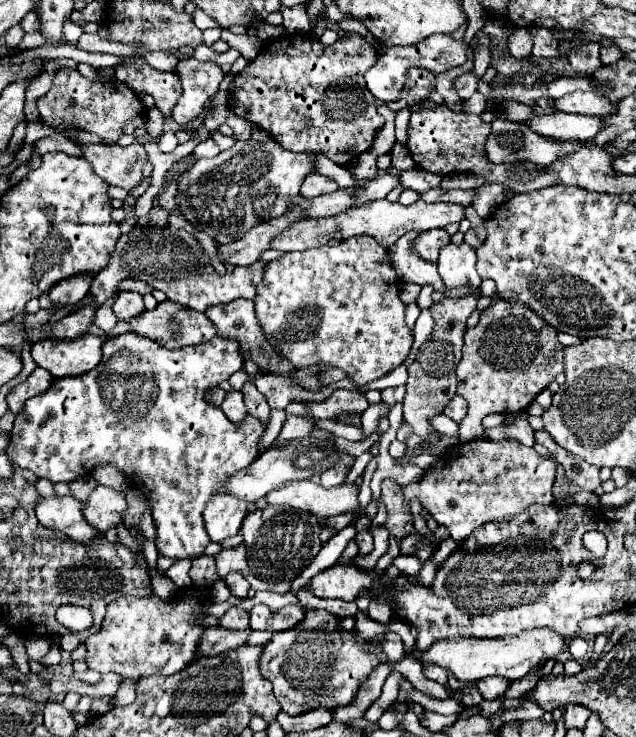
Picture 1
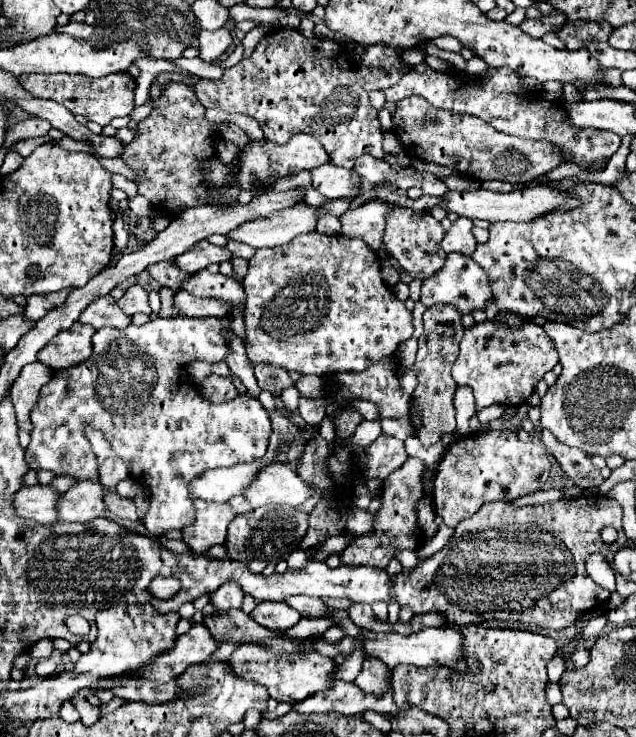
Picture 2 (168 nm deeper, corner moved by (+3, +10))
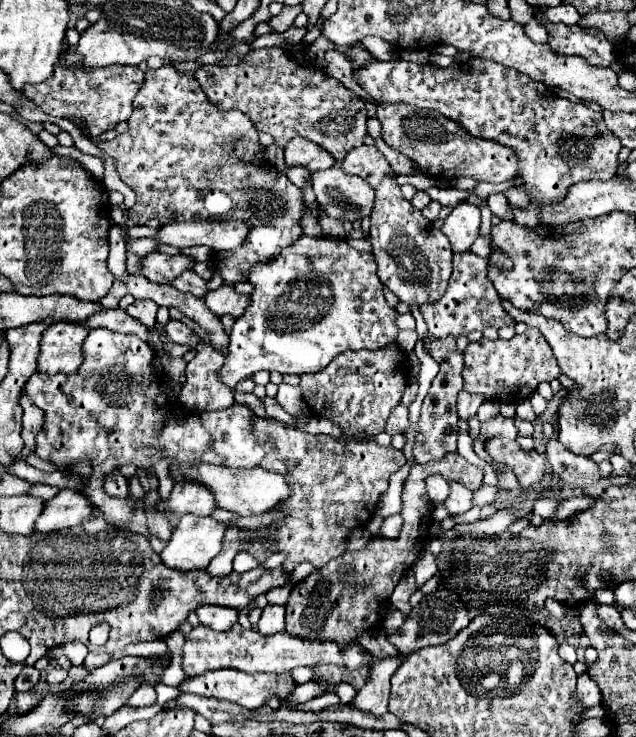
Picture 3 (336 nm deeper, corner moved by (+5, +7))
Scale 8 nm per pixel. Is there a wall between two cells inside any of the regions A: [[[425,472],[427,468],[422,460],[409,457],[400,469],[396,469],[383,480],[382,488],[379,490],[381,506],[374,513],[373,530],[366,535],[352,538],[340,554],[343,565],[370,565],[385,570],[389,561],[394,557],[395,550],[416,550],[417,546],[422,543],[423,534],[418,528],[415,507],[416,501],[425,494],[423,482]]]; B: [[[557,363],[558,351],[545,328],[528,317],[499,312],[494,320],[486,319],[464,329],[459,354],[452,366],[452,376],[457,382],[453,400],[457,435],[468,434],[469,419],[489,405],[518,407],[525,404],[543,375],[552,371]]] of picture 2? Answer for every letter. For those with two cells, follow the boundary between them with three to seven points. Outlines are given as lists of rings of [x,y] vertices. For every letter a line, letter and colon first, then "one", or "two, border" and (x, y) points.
A: one
B: two, border (457, 386), (466, 385), (471, 390), (476, 411)

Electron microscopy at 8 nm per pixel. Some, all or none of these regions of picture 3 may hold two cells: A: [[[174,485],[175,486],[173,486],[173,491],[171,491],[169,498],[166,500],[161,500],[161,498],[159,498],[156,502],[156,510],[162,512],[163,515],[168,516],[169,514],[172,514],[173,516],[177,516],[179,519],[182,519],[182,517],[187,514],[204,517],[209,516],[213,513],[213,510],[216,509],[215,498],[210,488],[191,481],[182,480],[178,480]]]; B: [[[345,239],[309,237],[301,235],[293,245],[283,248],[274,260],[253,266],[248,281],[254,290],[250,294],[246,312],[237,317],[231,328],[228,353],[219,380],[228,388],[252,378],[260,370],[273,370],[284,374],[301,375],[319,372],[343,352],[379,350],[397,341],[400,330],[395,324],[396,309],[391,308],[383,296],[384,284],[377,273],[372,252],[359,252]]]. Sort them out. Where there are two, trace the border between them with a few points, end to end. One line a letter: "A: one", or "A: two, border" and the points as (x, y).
A: one
B: one

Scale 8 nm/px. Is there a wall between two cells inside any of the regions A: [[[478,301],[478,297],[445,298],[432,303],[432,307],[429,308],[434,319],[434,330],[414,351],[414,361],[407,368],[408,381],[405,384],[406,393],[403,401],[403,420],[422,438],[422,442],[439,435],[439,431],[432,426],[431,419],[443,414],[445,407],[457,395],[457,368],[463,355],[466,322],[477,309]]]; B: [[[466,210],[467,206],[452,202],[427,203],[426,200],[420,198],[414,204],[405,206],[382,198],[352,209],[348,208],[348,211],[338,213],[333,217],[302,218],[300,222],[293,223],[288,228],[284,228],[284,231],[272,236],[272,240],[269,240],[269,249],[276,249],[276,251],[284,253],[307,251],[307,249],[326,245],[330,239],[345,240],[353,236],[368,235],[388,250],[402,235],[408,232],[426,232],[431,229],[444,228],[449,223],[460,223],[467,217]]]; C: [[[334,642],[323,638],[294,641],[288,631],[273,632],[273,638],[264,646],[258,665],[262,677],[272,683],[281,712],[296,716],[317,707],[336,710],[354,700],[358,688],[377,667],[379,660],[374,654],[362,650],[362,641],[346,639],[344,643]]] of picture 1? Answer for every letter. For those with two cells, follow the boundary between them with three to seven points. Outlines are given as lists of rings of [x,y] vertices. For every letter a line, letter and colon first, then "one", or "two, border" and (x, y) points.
A: one
B: one
C: one

